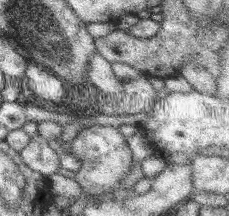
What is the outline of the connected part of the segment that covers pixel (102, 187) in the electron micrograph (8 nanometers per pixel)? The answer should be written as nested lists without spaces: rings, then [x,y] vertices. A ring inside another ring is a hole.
[[[93,124],[83,127],[76,138],[66,145],[66,149],[81,161],[81,169],[75,172],[74,180],[89,197],[96,200],[109,197],[123,183],[134,160],[126,137],[118,128],[107,125]]]

